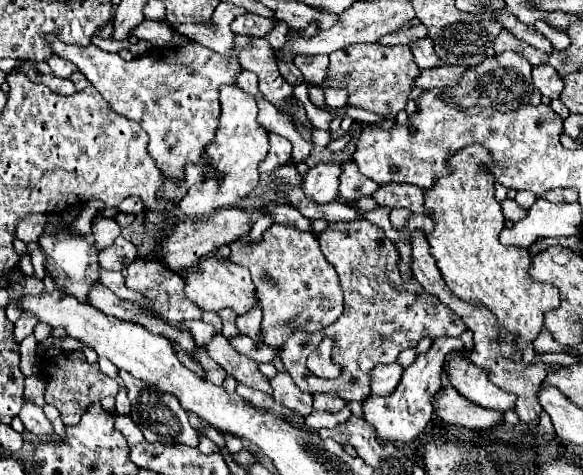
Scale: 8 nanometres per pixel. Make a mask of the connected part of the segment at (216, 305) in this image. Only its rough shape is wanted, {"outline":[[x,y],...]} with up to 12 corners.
{"outline":[[200,260],[186,280],[202,310],[232,308],[258,304],[246,266]]}

